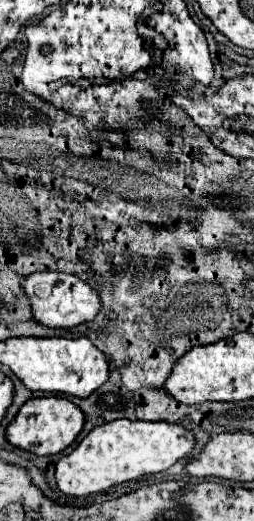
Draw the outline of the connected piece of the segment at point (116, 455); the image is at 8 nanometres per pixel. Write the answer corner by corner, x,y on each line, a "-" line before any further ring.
117,419
95,427
73,453
59,459
55,477
57,485
67,495
91,495
105,491
113,485
159,473
175,465
179,459
187,457
195,449
193,431
177,423
165,421
129,421

